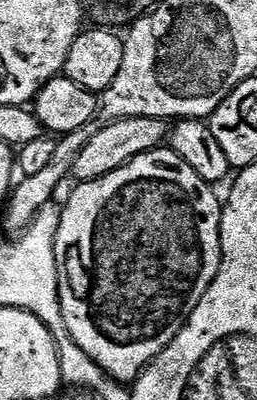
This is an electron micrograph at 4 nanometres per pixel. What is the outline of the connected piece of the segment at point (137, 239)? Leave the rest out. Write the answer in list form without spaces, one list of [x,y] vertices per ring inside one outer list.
[[[161,145],[155,151],[147,151],[134,157],[126,165],[106,173],[106,177],[92,179],[88,183],[77,182],[70,201],[60,213],[60,224],[56,234],[56,261],[60,268],[60,304],[66,327],[74,341],[113,379],[130,383],[139,378],[140,372],[160,355],[172,343],[174,337],[181,332],[194,309],[201,303],[206,289],[214,281],[220,268],[220,213],[222,199],[215,195],[213,184],[208,183],[178,153]]]

